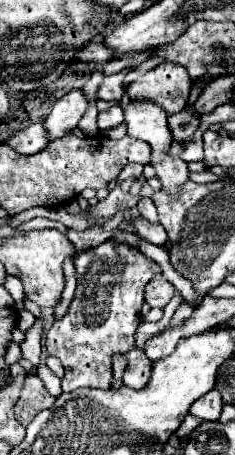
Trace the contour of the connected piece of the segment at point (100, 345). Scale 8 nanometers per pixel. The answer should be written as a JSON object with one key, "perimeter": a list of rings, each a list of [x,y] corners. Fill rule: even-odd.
{"perimeter":[[[112,240],[76,254],[76,294],[64,318],[56,320],[46,332],[46,352],[56,356],[66,370],[62,378],[64,392],[82,386],[110,388],[112,356],[124,354],[134,346],[134,334],[140,326],[140,308],[144,304],[144,288],[156,272],[160,272],[156,262]]]}

